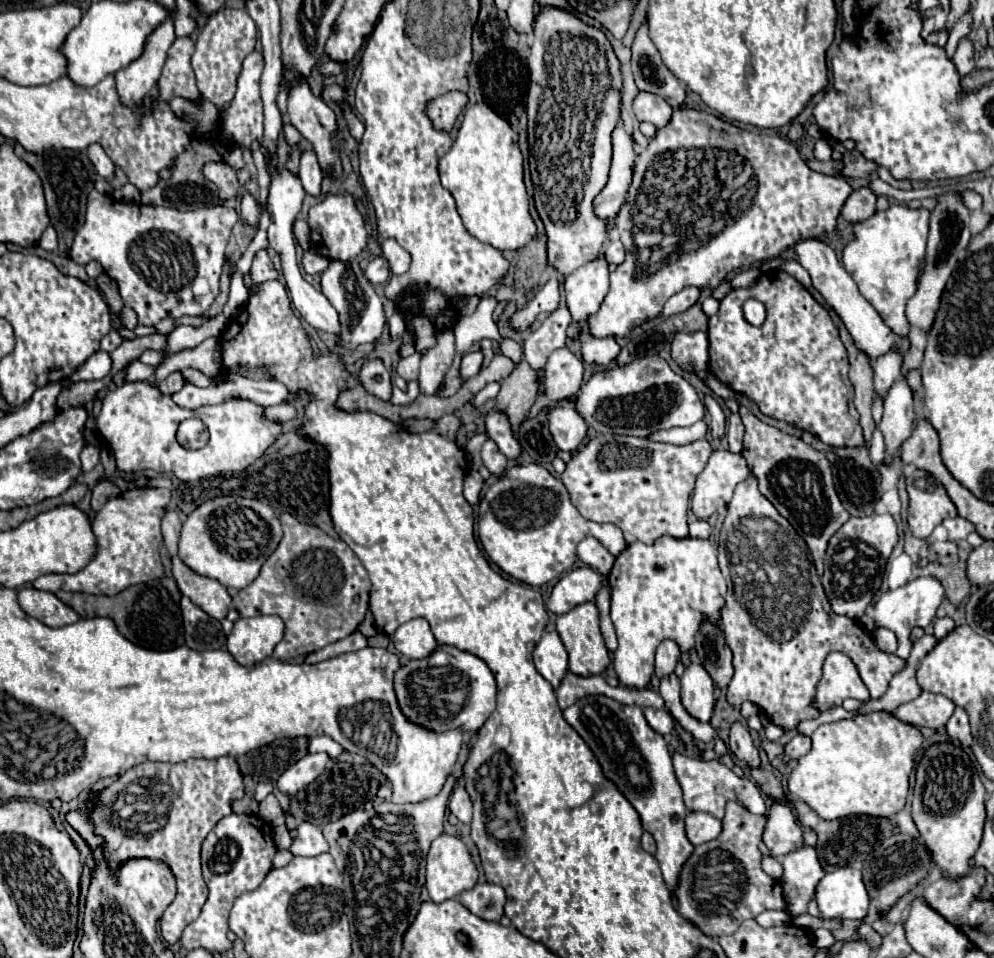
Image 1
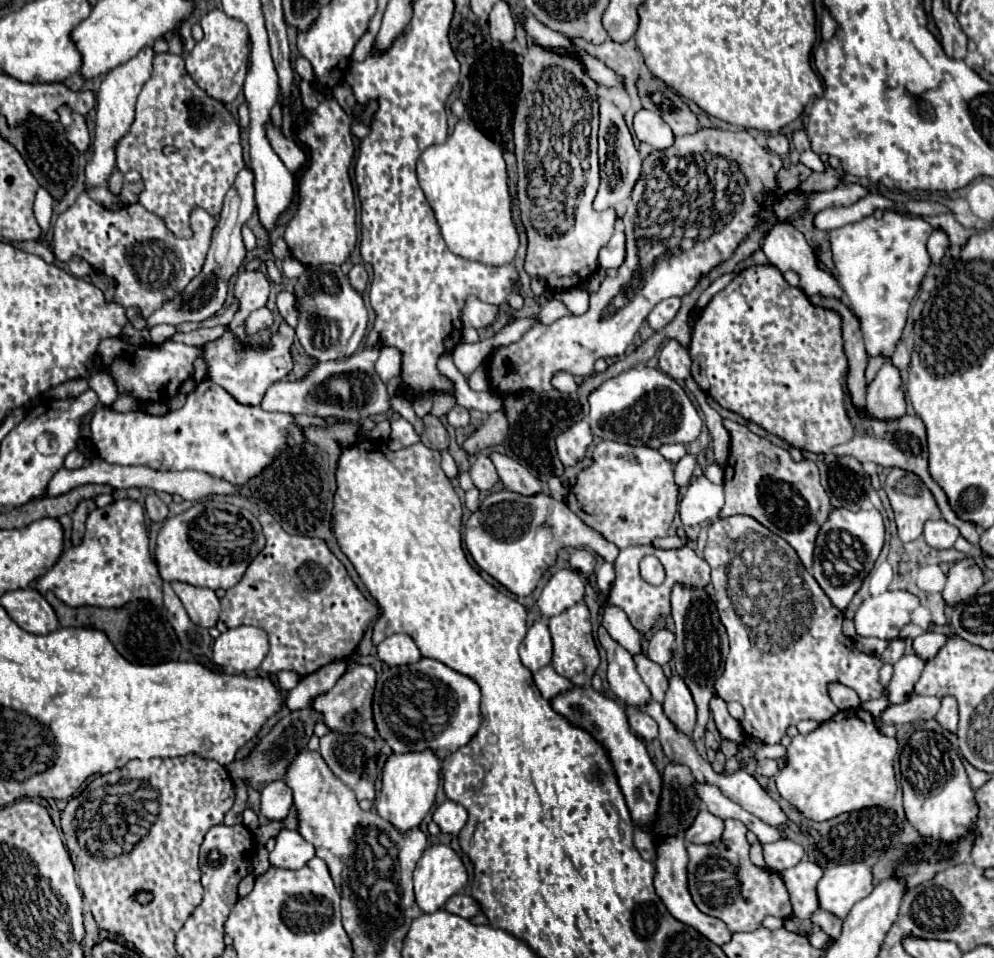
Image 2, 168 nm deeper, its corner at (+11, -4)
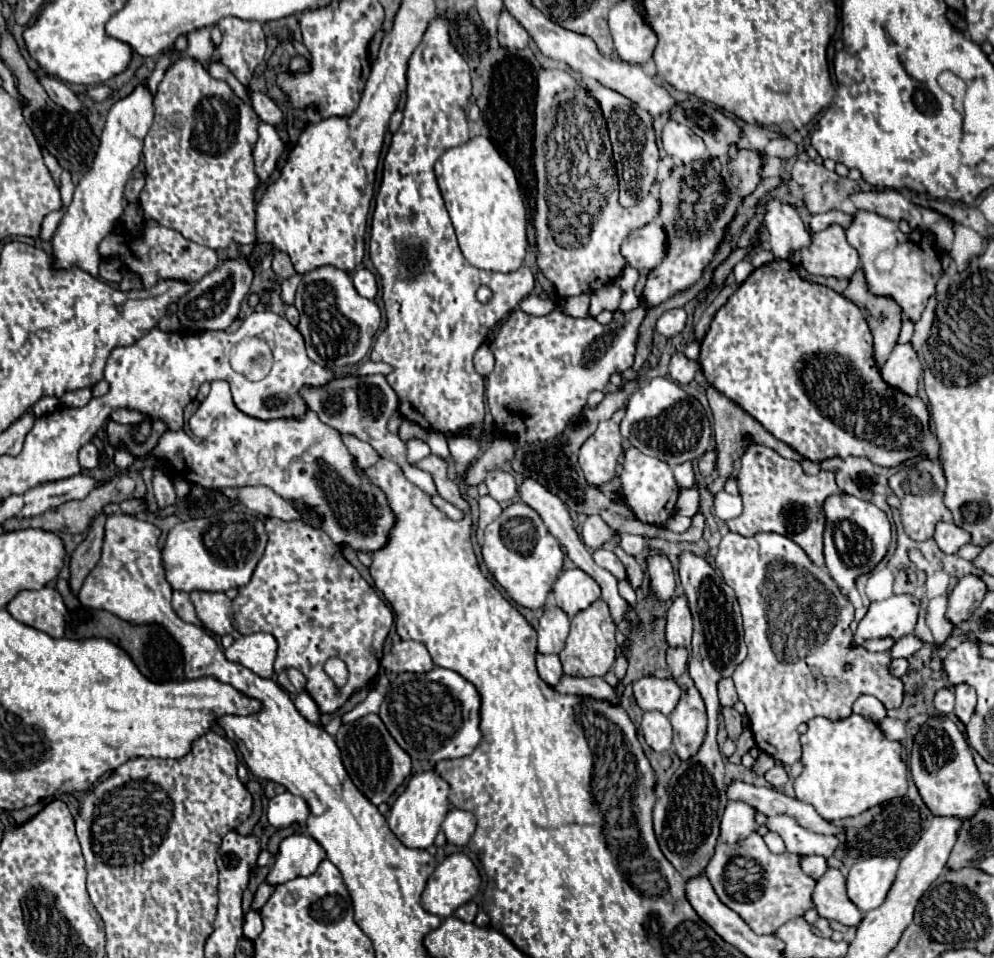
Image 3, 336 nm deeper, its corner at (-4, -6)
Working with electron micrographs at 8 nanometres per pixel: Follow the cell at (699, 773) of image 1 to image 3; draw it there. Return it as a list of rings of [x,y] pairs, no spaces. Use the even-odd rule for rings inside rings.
[[[757,812],[757,824],[765,824],[769,830],[777,832],[787,850],[795,852],[795,854],[815,854],[815,856],[833,856],[835,850],[839,848],[839,838],[837,836],[823,836],[823,834],[815,834],[803,826],[799,826],[793,818],[787,818],[785,814],[781,816],[765,816],[761,812]]]

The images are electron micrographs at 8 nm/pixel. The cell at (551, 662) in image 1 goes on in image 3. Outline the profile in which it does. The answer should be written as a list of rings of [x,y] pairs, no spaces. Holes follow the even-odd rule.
[[[547,604],[537,628],[541,654],[559,654],[569,636],[569,616],[555,604]]]

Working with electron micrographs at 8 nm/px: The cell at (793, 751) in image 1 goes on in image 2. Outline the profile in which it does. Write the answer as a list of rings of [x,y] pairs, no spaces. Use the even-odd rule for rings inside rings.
[[[760,760],[756,772],[766,776],[766,778],[770,778],[770,776],[774,776],[778,772],[778,762],[776,760]]]

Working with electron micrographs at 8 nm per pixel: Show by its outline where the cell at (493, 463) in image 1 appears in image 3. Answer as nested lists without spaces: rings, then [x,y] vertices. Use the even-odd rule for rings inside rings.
[[[493,470],[493,472],[487,474],[485,484],[489,488],[489,496],[495,498],[497,502],[509,502],[509,500],[513,500],[517,496],[515,478],[509,472]]]

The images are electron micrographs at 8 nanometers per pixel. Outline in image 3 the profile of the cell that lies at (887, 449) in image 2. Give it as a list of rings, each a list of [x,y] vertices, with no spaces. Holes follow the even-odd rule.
[[[773,260],[773,262],[757,268],[747,278],[747,282],[743,282],[735,290],[735,294],[727,300],[727,304],[717,310],[711,328],[707,330],[705,338],[701,341],[699,364],[711,386],[715,386],[721,394],[731,398],[745,412],[749,412],[755,420],[759,420],[763,424],[763,428],[769,430],[775,438],[783,440],[785,444],[795,448],[803,458],[809,458],[813,462],[821,462],[825,458],[833,458],[833,456],[839,456],[839,458],[865,456],[867,460],[871,460],[877,466],[893,468],[893,466],[901,464],[903,460],[917,456],[919,452],[923,452],[927,458],[939,456],[939,442],[937,442],[935,434],[929,430],[929,412],[927,412],[927,406],[923,404],[923,400],[919,396],[903,394],[901,390],[895,390],[893,386],[887,386],[887,382],[883,382],[881,370],[873,356],[873,336],[871,336],[871,330],[869,330],[861,310],[851,300],[837,294],[835,290],[821,286],[821,284],[811,284],[811,282],[799,278],[799,274],[793,270],[793,264],[789,260]]]

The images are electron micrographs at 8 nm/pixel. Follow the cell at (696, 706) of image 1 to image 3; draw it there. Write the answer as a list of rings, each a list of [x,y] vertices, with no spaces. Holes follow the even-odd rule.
[[[689,688],[683,692],[669,720],[673,726],[673,746],[677,756],[681,760],[691,758],[703,744],[707,730],[705,704],[697,688]]]

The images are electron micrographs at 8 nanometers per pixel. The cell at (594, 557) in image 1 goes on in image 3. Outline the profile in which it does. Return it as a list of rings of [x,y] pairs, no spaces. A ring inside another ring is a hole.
[[[597,548],[597,550],[593,552],[593,560],[595,560],[597,566],[609,570],[617,580],[623,580],[623,578],[627,576],[627,574],[625,574],[625,566],[623,566],[623,564],[619,562],[619,558],[617,558],[613,552],[609,552],[609,550]]]

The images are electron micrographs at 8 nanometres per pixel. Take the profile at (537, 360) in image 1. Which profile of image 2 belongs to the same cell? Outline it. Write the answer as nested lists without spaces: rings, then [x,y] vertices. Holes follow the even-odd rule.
[[[572,288],[558,295],[571,314],[582,315],[589,308],[589,294],[585,290]]]

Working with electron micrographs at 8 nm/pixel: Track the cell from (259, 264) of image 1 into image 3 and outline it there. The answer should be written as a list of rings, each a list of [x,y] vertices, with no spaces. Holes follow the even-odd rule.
[[[179,58],[159,84],[153,100],[155,122],[145,136],[145,186],[139,196],[139,206],[145,220],[155,220],[165,228],[181,232],[187,240],[219,250],[231,242],[255,242],[255,194],[261,186],[255,174],[253,146],[257,142],[259,116],[253,106],[233,94],[227,82],[209,76],[209,72],[193,58]]]

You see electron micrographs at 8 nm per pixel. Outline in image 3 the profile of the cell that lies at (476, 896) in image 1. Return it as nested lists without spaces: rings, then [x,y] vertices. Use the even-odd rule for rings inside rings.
[[[467,902],[465,906],[461,906],[461,908],[455,910],[455,916],[457,916],[459,920],[463,920],[463,922],[473,922],[475,914],[477,914],[477,906],[475,906],[475,902]]]

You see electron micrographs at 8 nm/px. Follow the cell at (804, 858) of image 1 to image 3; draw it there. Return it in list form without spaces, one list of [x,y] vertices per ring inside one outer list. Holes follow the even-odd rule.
[[[829,868],[821,880],[817,880],[813,902],[821,918],[837,920],[849,928],[857,928],[863,920],[863,912],[847,898],[843,874],[837,868]]]

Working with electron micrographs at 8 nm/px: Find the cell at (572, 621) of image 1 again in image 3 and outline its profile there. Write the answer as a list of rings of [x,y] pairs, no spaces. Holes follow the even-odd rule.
[[[601,598],[597,602],[593,602],[587,610],[581,610],[579,614],[575,614],[571,618],[571,632],[567,636],[565,648],[559,654],[561,664],[563,664],[563,672],[569,676],[583,676],[583,678],[605,676],[607,670],[615,662],[615,650],[617,650],[615,632],[617,632],[617,628],[611,618],[609,606]]]

